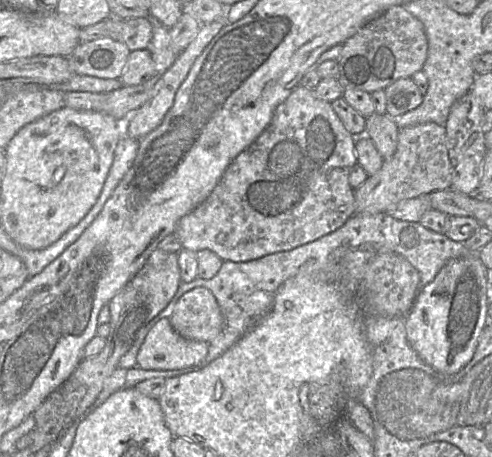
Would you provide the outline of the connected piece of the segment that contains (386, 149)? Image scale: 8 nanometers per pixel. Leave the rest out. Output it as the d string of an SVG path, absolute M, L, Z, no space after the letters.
M375 112L366 118L365 135L373 140L384 160L396 152L399 130L389 114Z

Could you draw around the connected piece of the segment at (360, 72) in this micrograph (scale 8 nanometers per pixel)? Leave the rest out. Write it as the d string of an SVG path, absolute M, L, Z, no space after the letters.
M395 5L364 25L343 43L339 57L339 82L345 89L373 93L384 90L400 78L409 78L423 69L428 40L422 22L403 5Z

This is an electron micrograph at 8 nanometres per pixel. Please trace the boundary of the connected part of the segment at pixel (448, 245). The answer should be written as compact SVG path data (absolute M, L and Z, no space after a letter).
M355 213L333 232L294 249L245 262L223 261L218 273L211 279L196 277L190 282L181 281L169 304L141 330L132 347L121 357L118 366L125 369L137 366L136 356L148 332L159 320L173 314L179 298L189 290L196 287L210 290L224 318L222 331L208 343L208 353L202 362L202 366L205 366L227 351L271 310L278 288L286 280L296 276L302 267L328 273L335 279L340 278L352 295L357 297L358 284L363 278L366 264L372 254L380 251L396 253L408 260L419 273L420 288L429 283L449 261L471 253L462 242L432 231L420 222L398 220L387 213Z

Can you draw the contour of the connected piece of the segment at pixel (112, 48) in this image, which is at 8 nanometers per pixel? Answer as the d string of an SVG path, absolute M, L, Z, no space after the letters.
M104 37L80 42L67 58L75 74L102 79L120 79L130 52L122 41Z

